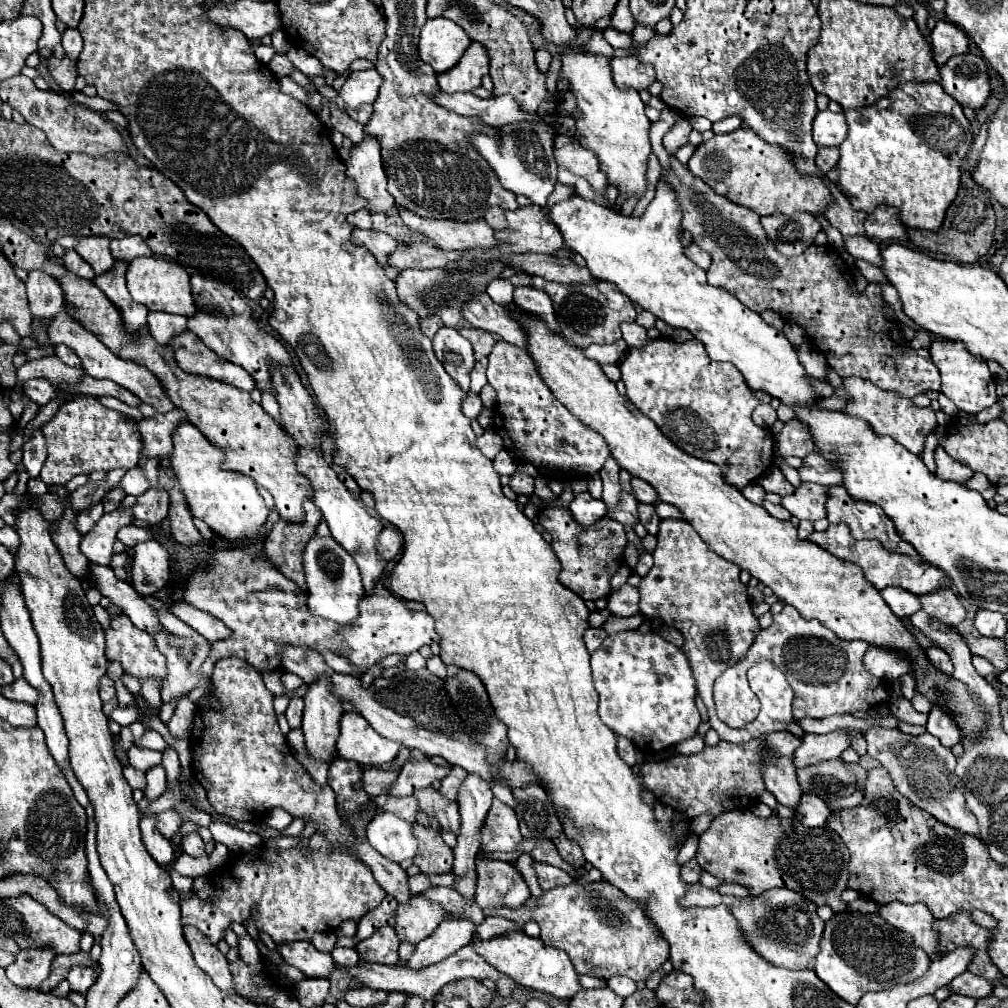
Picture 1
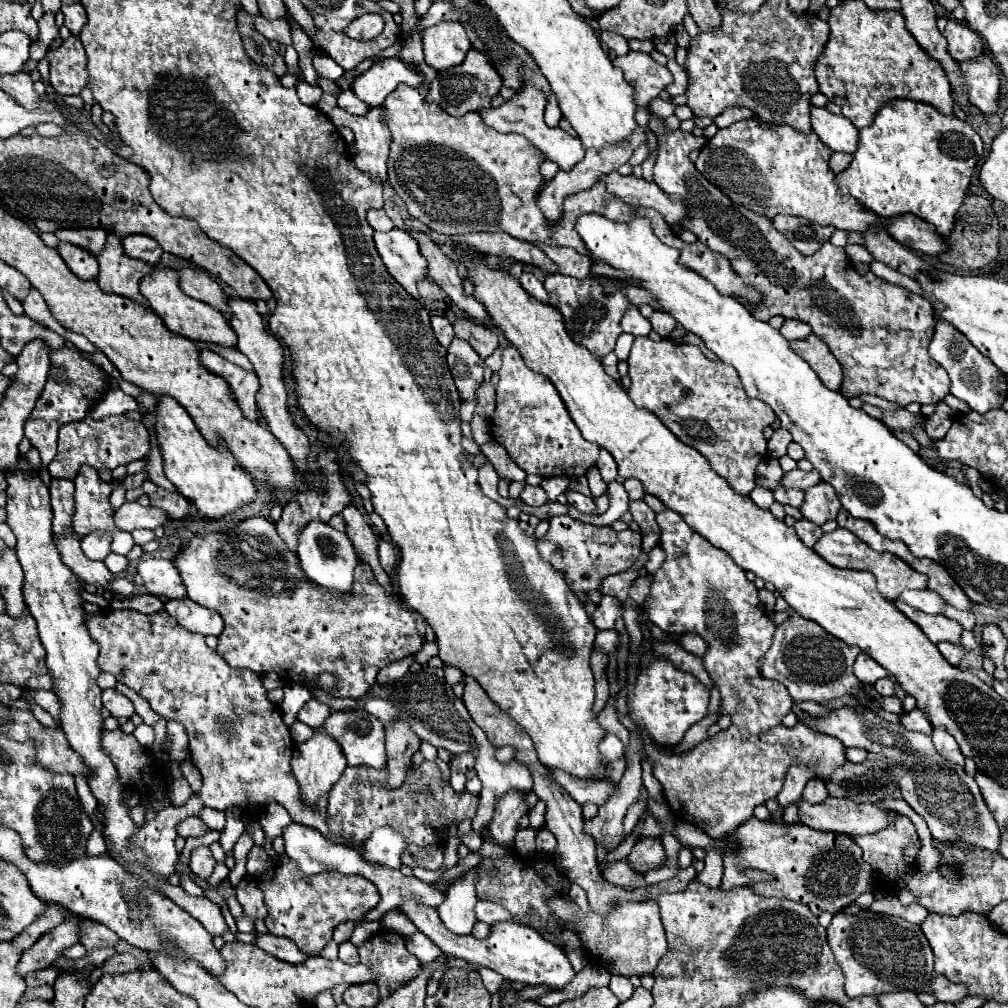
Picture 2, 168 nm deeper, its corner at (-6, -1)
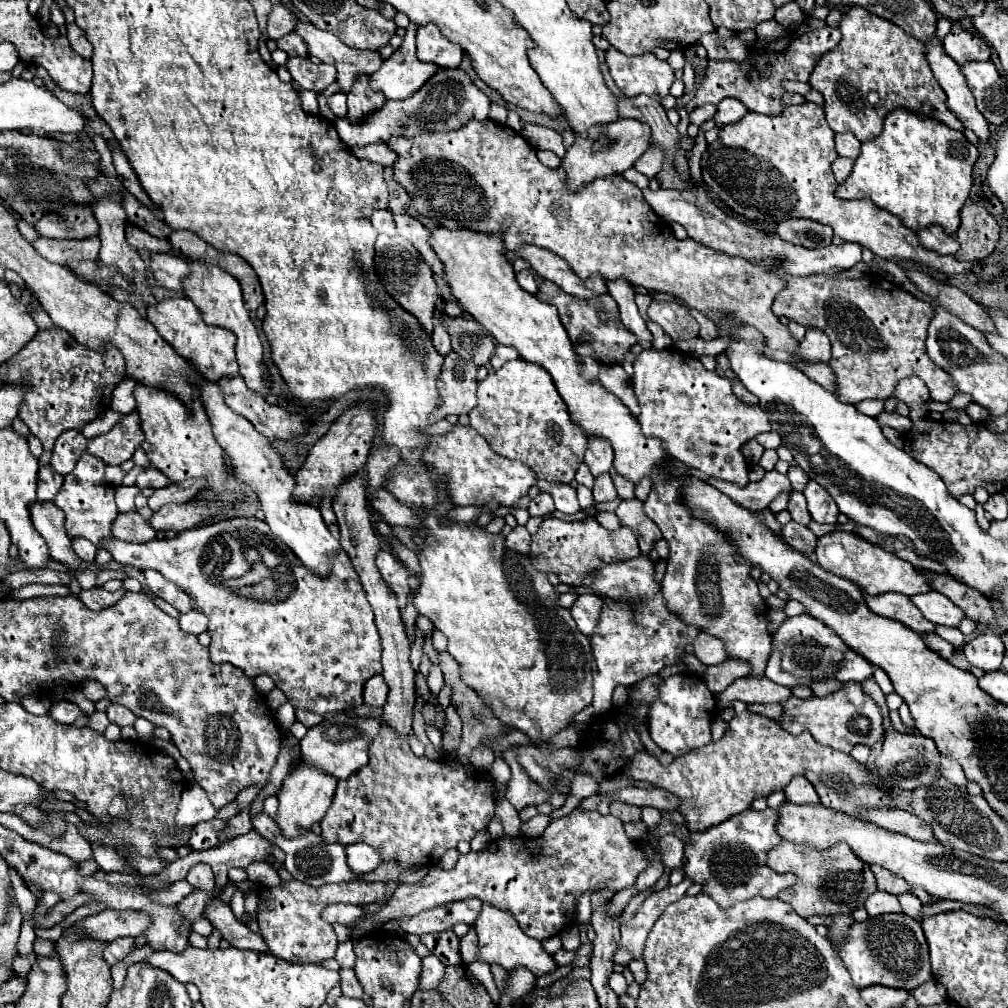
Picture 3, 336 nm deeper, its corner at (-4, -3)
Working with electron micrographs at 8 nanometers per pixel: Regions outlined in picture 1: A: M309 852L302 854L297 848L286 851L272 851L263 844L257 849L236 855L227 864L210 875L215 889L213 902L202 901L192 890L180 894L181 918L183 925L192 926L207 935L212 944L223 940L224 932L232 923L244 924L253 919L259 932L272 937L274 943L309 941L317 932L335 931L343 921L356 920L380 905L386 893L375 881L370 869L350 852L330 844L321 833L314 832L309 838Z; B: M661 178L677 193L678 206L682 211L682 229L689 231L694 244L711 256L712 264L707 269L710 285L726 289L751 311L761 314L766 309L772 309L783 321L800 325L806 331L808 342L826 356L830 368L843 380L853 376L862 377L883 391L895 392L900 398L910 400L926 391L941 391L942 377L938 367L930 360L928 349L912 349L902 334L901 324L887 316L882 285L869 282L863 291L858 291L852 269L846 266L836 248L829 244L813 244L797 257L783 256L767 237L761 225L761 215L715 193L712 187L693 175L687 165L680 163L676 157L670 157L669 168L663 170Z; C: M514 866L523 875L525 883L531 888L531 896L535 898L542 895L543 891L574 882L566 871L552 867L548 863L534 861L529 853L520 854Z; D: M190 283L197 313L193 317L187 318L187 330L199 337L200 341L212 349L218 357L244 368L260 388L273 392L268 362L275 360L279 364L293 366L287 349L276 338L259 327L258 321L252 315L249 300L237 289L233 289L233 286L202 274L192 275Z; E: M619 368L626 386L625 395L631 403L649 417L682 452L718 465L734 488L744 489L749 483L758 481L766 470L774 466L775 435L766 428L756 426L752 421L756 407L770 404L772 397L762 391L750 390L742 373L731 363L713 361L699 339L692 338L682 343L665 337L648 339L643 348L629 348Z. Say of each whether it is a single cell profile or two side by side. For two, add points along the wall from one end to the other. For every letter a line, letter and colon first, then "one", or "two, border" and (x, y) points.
A: one
B: one
C: two, border (533, 860), (531, 866), (536, 880), (543, 890)
D: one
E: one

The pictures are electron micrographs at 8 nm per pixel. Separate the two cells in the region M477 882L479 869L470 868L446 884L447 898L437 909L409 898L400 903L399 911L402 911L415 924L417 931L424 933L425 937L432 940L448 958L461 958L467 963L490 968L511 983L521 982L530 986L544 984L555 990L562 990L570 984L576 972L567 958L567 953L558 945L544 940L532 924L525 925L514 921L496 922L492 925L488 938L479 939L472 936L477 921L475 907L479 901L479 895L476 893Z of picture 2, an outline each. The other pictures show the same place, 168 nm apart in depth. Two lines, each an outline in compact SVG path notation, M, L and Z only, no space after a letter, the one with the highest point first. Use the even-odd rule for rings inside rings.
M475 867L466 870L445 886L447 898L437 911L441 922L452 934L467 936L476 925L475 907L479 901L477 882L479 869Z
M413 898L403 900L399 911L402 911L415 924L417 931L424 933L425 937L432 940L448 958L461 958L467 963L490 968L511 983L521 982L530 986L544 984L555 990L562 990L576 976L567 953L558 945L544 940L532 924L525 925L514 921L496 922L492 925L490 936L479 939L472 936L472 933L467 936L452 934L441 922L437 909L417 902Z

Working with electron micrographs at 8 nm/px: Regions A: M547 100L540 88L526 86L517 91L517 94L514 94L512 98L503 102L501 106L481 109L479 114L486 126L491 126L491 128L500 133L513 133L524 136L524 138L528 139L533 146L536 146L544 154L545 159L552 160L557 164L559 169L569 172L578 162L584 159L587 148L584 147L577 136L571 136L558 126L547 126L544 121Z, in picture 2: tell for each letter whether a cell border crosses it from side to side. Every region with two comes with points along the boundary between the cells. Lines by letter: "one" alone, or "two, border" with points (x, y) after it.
A: one

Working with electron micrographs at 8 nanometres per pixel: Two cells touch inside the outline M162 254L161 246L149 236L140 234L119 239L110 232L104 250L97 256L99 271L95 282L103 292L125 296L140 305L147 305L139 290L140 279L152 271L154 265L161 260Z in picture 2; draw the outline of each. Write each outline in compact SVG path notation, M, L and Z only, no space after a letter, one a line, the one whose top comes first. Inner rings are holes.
M112 232L108 233L104 250L98 254L97 260L99 271L95 282L103 292L125 296L140 305L147 305L140 293L139 283L143 276L152 271L150 264L127 256L121 239Z
M131 235L121 239L121 245L127 256L139 260L144 260L147 264L154 267L158 264L163 254L161 246L149 236Z

